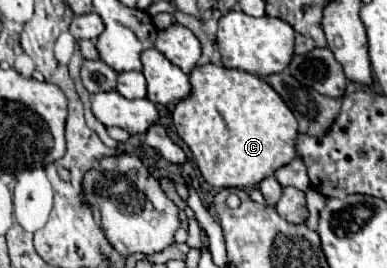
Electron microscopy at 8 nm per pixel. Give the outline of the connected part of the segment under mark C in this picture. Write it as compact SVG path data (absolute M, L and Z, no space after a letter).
M204 64L190 72L190 94L180 100L172 112L178 136L188 144L192 156L204 176L214 188L252 188L266 176L272 176L280 166L288 164L294 156L294 138L298 122L284 100L256 74L244 70L230 70L224 66Z

